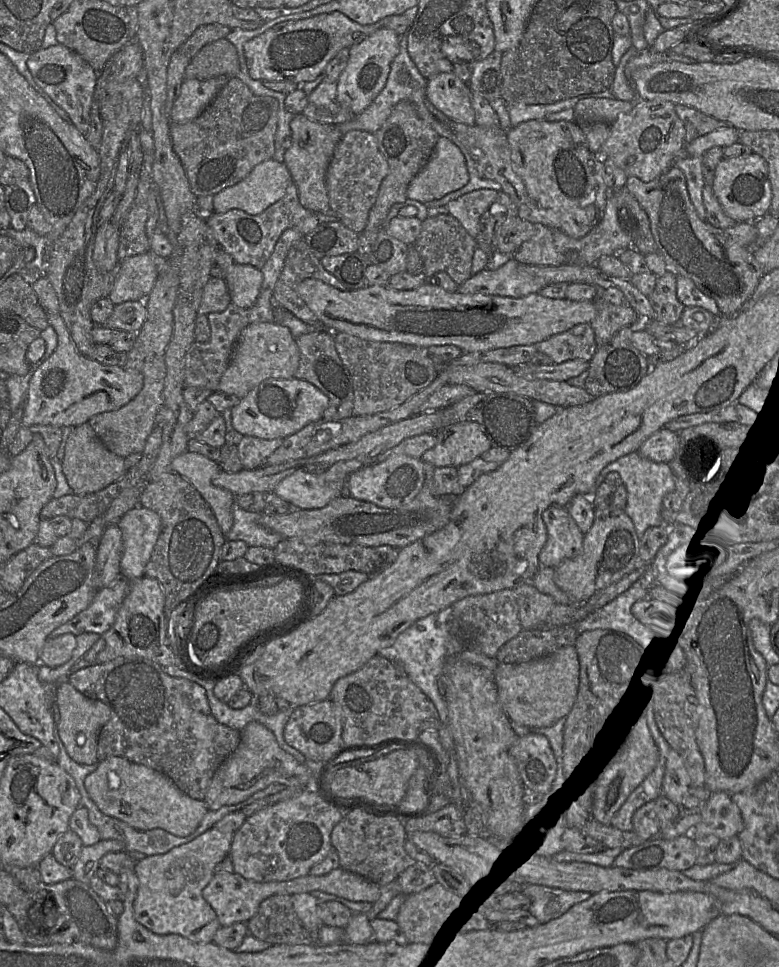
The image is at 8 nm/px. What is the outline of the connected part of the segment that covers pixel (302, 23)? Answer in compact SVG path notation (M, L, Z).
M334 11L298 21L278 23L244 44L249 76L259 81L291 81L298 85L314 81L324 73L328 62L343 48L362 42L380 28L388 28L399 36L413 21L404 14L385 17L375 24L361 25L345 14Z

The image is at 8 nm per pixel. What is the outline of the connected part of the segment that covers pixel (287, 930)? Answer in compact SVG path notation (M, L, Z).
M273 895L266 898L259 905L256 914L245 924L248 934L272 945L314 943L311 941L311 935L303 928L294 912L291 895Z

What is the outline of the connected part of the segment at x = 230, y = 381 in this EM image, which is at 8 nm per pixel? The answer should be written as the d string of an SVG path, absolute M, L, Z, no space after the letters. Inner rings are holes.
M273 322L253 323L245 327L233 348L227 369L222 375L218 390L245 397L252 389L267 379L294 377L300 361L300 352L291 331Z

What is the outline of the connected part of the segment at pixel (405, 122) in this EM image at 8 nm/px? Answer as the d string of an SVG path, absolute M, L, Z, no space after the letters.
M402 100L394 106L390 116L375 132L375 136L378 148L388 162L389 173L382 180L376 201L369 212L365 230L378 230L385 226L392 205L406 201L410 181L427 164L440 137L418 116L415 106L408 100Z

